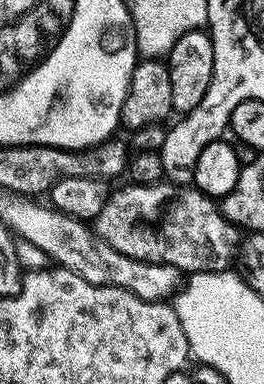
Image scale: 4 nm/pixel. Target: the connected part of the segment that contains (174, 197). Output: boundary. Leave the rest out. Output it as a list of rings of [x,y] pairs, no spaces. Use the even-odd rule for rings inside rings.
[[[164,181],[162,183],[154,183],[153,185],[149,185],[148,187],[141,187],[138,185],[126,185],[127,187],[123,187],[120,191],[112,190],[110,194],[107,196],[107,200],[105,201],[105,205],[101,208],[101,213],[97,213],[97,217],[93,221],[93,230],[96,235],[99,236],[100,239],[105,240],[106,243],[109,245],[113,245],[113,249],[117,249],[117,253],[125,253],[125,257],[133,257],[137,261],[145,261],[146,263],[168,263],[169,265],[173,265],[178,269],[178,271],[184,273],[194,273],[196,271],[225,271],[228,270],[229,263],[227,261],[230,259],[232,260],[233,254],[236,252],[237,249],[237,238],[235,239],[235,235],[237,235],[237,228],[227,220],[222,213],[220,204],[216,202],[216,200],[212,199],[211,196],[203,194],[202,191],[199,190],[198,187],[194,185],[176,185],[170,181]]]

